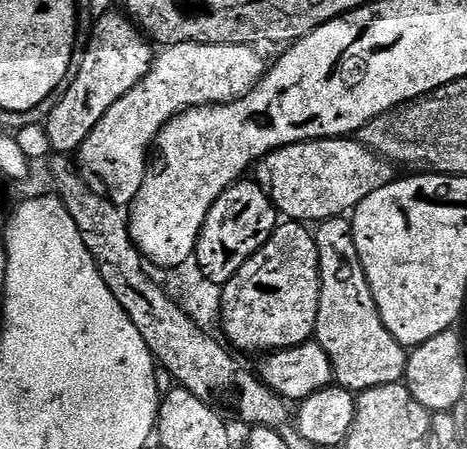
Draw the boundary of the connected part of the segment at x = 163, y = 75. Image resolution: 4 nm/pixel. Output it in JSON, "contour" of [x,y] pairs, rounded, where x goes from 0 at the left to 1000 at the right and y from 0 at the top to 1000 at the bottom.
{"contour":[[[385,96],[345,105],[334,116],[315,171],[238,243],[203,278],[169,332],[169,372],[201,410],[242,416],[257,403],[289,430],[310,392],[315,347],[336,301],[355,276],[413,238],[443,238],[450,229],[493,229],[518,220],[559,183],[572,140],[559,134],[557,111],[533,100],[493,96]]]}

